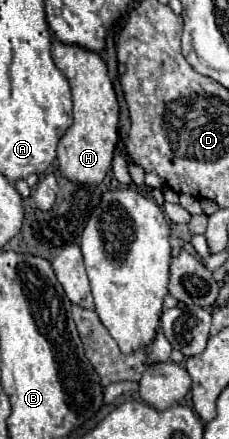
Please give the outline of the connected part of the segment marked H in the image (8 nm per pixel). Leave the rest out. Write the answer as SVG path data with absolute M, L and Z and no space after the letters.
M58 41L52 43L52 59L54 65L66 75L74 101L74 123L58 143L60 173L72 183L100 185L112 165L114 147L118 141L118 101L106 63L98 53L74 45L62 45Z

